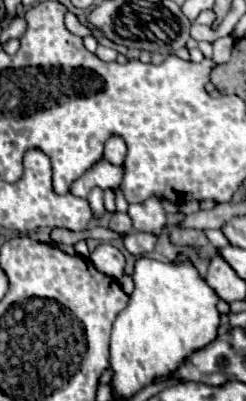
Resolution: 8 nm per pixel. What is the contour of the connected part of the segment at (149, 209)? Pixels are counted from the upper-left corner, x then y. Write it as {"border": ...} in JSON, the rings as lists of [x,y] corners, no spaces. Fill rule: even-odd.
{"border":[[[150,196],[140,204],[130,204],[128,216],[134,222],[134,230],[140,232],[152,232],[160,236],[160,232],[166,228],[166,212],[162,208],[162,198],[158,196]]]}

